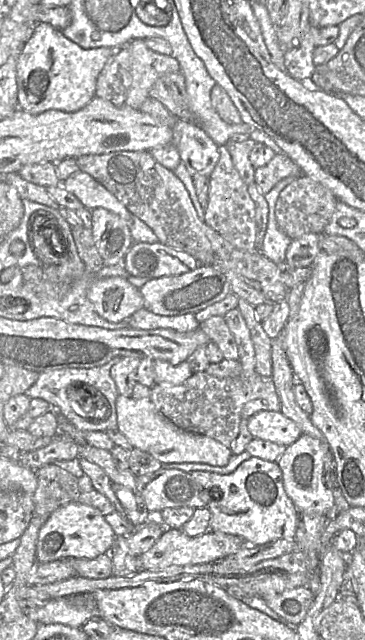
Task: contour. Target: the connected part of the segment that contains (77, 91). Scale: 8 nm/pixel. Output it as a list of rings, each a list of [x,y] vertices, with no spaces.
[[[39,22],[32,36],[22,47],[16,65],[18,107],[30,114],[47,110],[76,112],[95,96],[97,79],[116,50],[109,47],[81,48],[68,39],[61,30]]]

